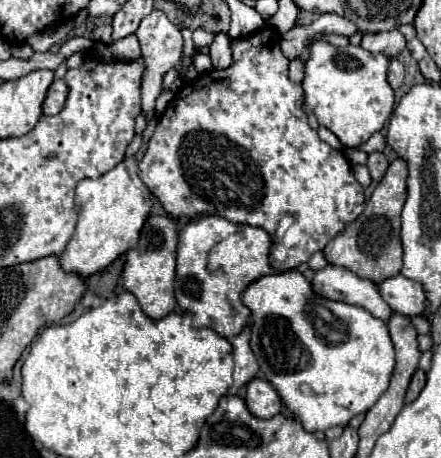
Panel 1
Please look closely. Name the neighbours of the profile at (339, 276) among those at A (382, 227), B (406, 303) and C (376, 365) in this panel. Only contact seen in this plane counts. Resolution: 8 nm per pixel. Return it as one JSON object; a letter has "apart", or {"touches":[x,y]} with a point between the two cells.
{"A":{"touches":[353,272]},"B":{"touches":[384,299]},"C":{"touches":[346,303]}}

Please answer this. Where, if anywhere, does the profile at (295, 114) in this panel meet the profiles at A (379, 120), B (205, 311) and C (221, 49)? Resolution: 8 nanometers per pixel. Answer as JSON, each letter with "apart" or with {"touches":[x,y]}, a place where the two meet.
{"A":{"touches":[303,98]},"B":{"touches":[229,221]},"C":{"touches":[231,62]}}

